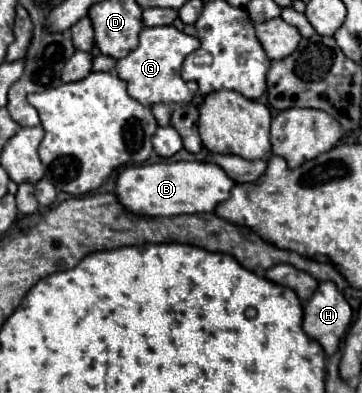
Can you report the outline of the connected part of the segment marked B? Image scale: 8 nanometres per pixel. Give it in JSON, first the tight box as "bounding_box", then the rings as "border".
{"bounding_box":[116,162,234,216],"border":[[[158,162],[126,166],[116,178],[116,196],[124,210],[140,216],[178,216],[214,212],[230,196],[234,182],[216,164],[208,162]]]}

